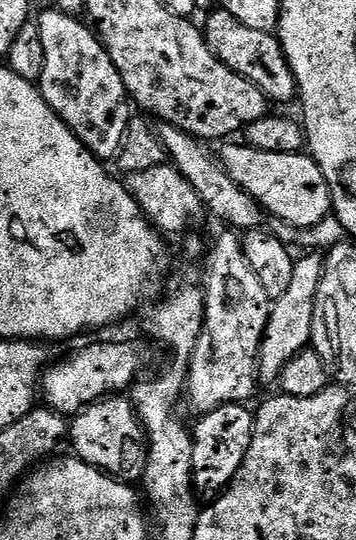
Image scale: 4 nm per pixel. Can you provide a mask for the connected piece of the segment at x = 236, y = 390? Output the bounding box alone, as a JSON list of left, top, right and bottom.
[185,230,273,414]

